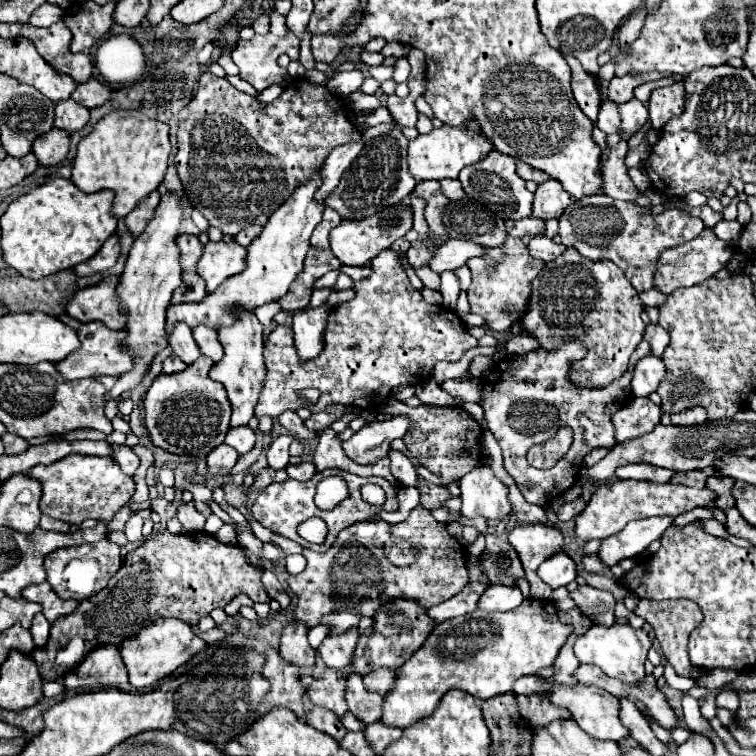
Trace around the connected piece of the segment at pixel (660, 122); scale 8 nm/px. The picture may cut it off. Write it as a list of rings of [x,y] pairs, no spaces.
[[[674,82],[664,88],[656,88],[648,102],[652,128],[660,130],[670,118],[684,110],[684,82]]]

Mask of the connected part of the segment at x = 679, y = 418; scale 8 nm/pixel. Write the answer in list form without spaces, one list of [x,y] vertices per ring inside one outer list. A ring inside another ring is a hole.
[[[700,406],[672,416],[672,424],[702,424],[702,422],[706,422],[706,412]]]

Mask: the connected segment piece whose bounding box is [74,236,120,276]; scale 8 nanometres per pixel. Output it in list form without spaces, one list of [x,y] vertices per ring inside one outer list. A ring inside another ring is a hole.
[[[112,236],[96,256],[92,256],[92,260],[84,262],[84,264],[78,264],[74,268],[74,272],[78,276],[92,276],[92,274],[98,274],[98,272],[104,272],[108,268],[112,268],[116,264],[116,258],[120,254],[120,246],[118,246],[118,238]]]

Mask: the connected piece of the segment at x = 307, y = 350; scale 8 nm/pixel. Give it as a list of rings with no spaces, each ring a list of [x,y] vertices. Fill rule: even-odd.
[[[326,306],[308,308],[294,314],[294,342],[302,360],[310,360],[320,354],[324,344],[324,328],[326,328],[328,310]]]

